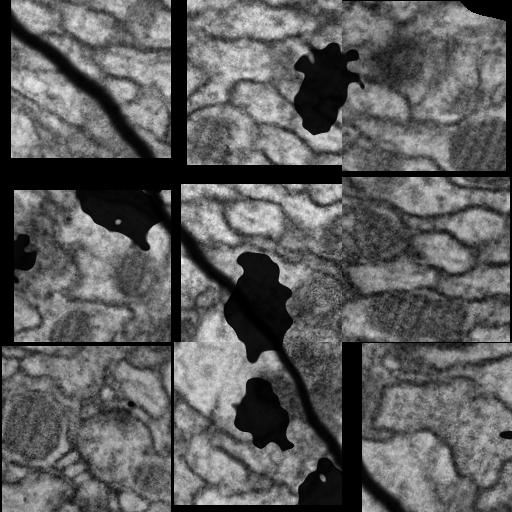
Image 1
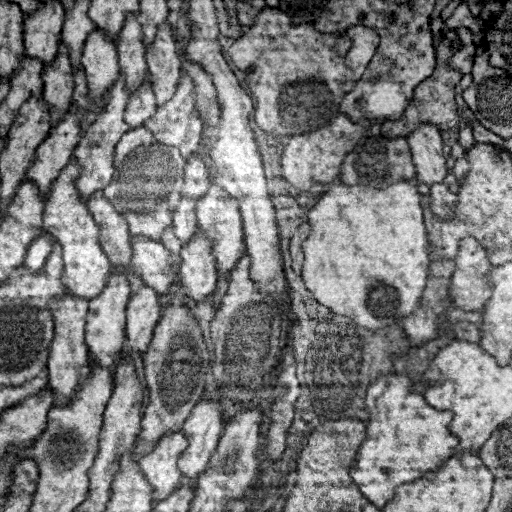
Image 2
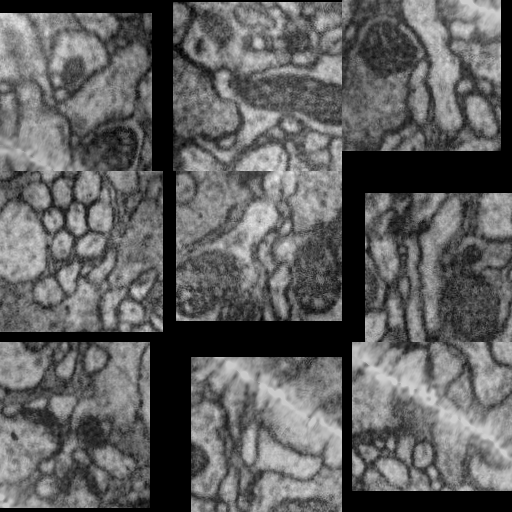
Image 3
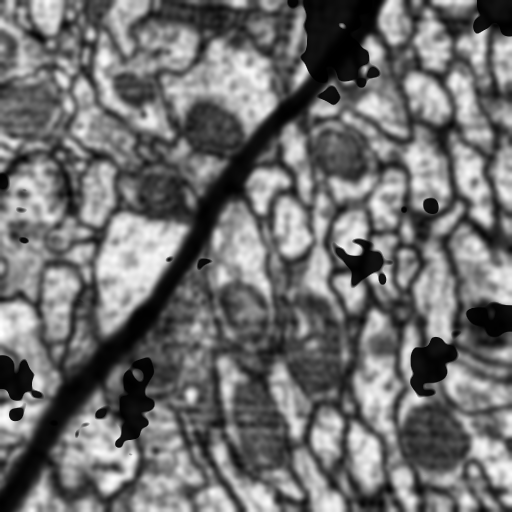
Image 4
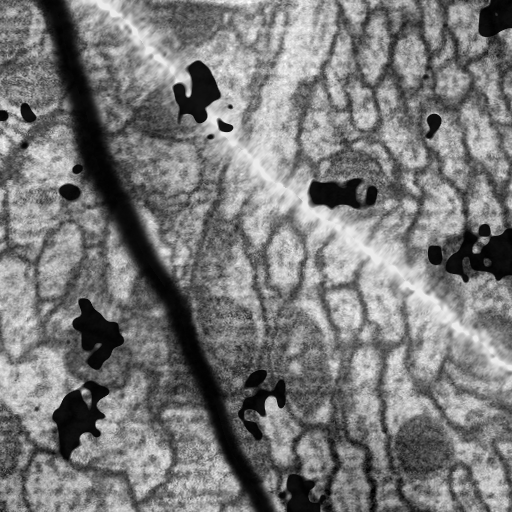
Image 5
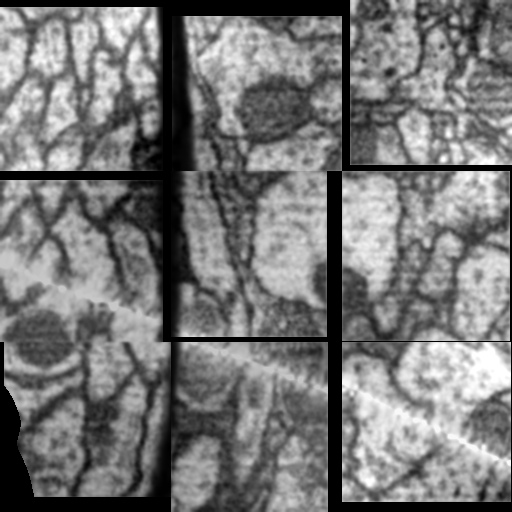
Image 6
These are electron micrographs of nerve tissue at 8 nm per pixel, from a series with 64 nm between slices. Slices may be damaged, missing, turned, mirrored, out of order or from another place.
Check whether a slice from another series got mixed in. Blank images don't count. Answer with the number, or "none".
3

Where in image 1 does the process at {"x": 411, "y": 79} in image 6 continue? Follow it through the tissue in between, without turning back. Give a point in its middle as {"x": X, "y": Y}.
{"x": 91, "y": 365}

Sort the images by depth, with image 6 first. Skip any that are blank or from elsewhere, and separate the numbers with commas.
6, 2, 5, 4, 1

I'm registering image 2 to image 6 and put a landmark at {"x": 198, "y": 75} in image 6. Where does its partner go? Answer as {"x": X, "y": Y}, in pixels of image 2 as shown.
{"x": 230, "y": 64}

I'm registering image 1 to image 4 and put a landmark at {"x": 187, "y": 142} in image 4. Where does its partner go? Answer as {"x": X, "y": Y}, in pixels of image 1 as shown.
{"x": 135, "y": 299}

